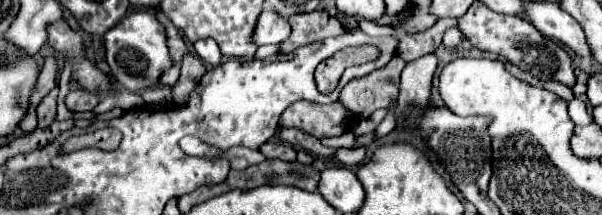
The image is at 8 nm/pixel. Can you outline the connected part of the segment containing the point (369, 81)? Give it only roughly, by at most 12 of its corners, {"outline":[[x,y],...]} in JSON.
{"outline":[[395,55],[383,69],[353,79],[339,103],[369,117],[399,93],[405,61]]}

